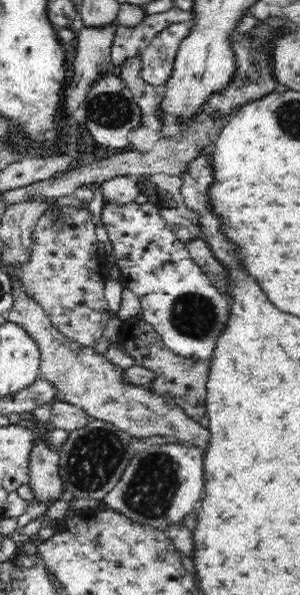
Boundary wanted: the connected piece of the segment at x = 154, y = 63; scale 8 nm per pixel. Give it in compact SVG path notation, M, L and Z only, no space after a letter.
M189 22L171 23L143 49L140 56L141 62L143 62L141 76L145 83L157 89L159 84L165 83L170 78L176 49L179 47L180 41L187 35L187 31L190 31L190 27Z

